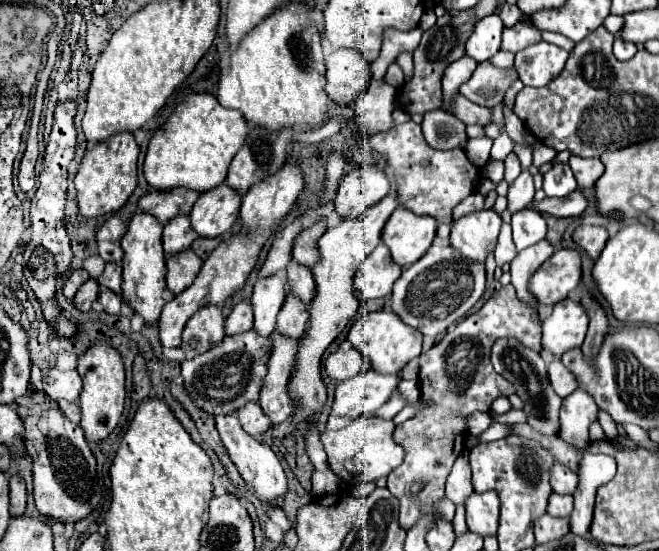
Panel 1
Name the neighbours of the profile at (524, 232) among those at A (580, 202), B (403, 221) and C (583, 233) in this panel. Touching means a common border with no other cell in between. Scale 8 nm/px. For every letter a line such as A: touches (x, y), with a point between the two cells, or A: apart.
A: touches (536, 210)
B: apart
C: apart

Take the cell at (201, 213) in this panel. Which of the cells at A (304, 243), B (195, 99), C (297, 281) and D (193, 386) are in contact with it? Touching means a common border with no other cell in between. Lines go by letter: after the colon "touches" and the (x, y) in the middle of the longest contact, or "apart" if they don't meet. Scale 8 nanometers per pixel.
A: apart
B: touches (212, 188)
C: apart
D: apart

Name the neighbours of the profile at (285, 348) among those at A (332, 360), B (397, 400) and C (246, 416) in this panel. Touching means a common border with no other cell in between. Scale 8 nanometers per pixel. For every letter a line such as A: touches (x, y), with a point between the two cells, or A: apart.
A: apart
B: apart
C: touches (265, 413)

